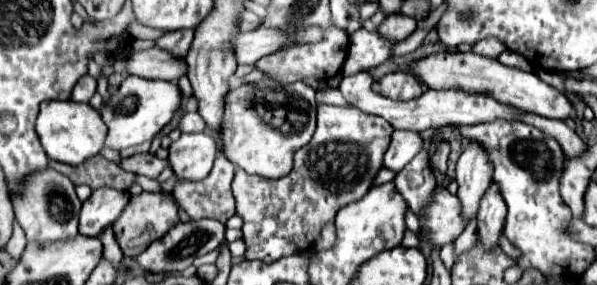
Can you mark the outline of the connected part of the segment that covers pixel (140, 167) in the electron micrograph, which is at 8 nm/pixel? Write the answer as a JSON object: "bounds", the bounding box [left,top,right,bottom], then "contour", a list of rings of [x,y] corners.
{"bounds":[121,153,167,179],"contour":[[[145,153],[145,155],[135,155],[135,157],[129,157],[129,159],[123,159],[121,167],[125,171],[137,173],[137,175],[145,175],[149,179],[157,179],[159,173],[167,167],[167,161]]]}

